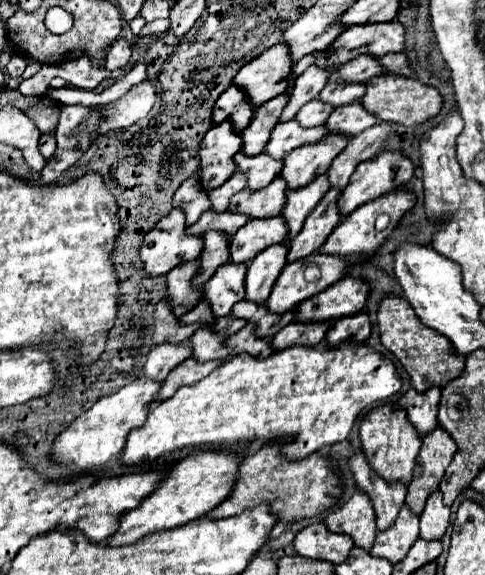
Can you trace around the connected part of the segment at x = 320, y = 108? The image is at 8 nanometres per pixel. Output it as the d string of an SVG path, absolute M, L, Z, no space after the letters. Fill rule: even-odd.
M315 97L315 99L311 99L307 105L303 105L299 109L295 119L303 127L315 127L315 125L321 125L323 121L327 121L327 117L331 115L331 109L335 109L335 105L327 105L319 97Z

